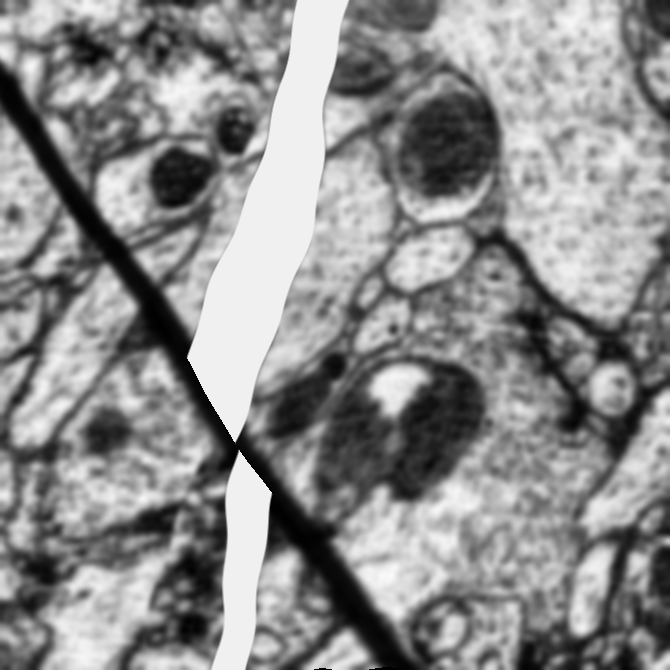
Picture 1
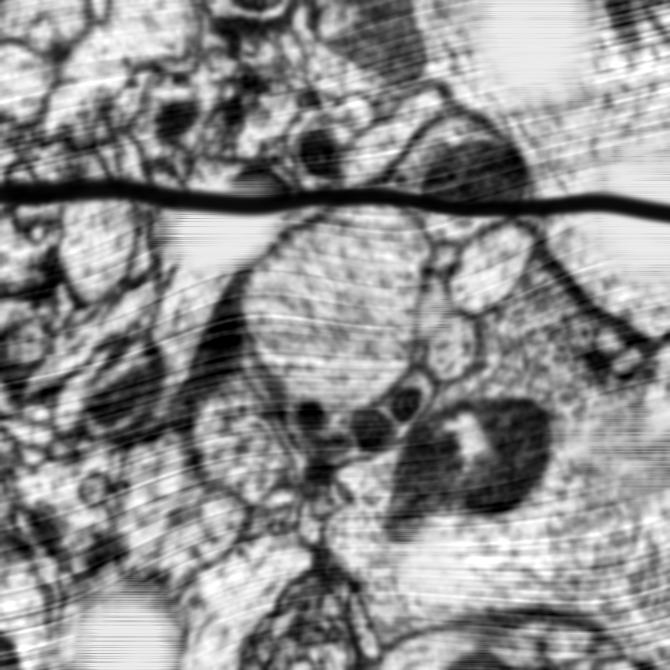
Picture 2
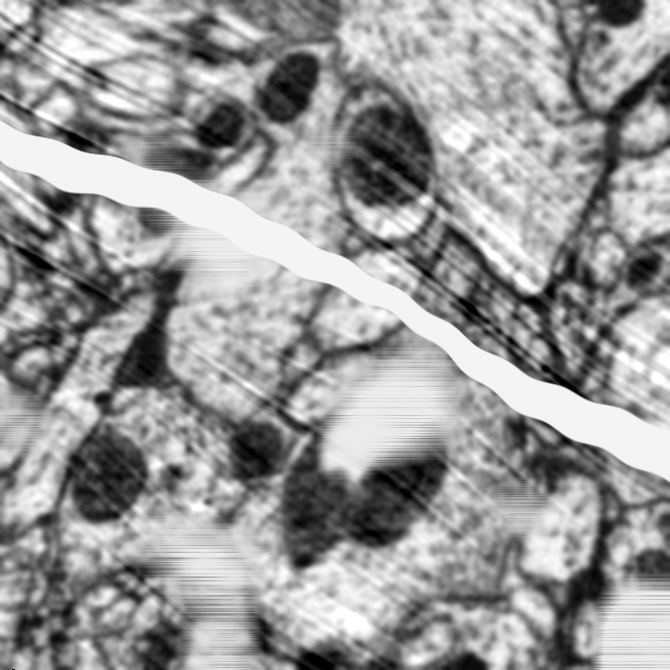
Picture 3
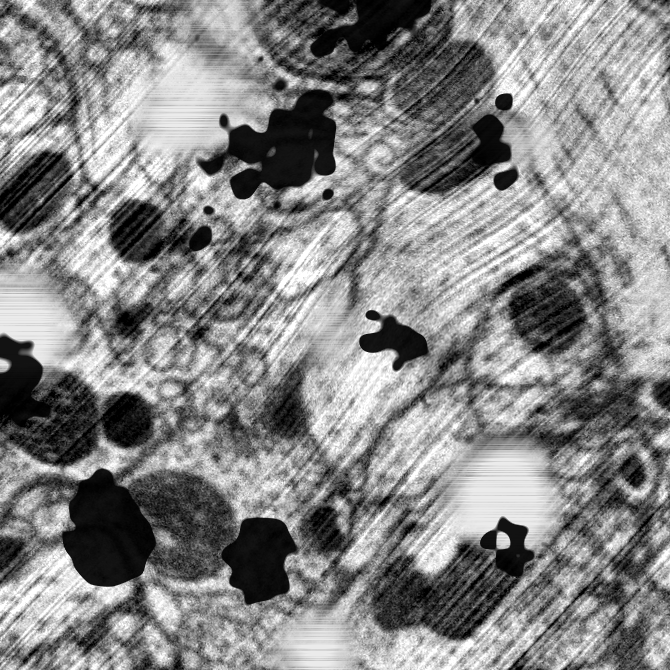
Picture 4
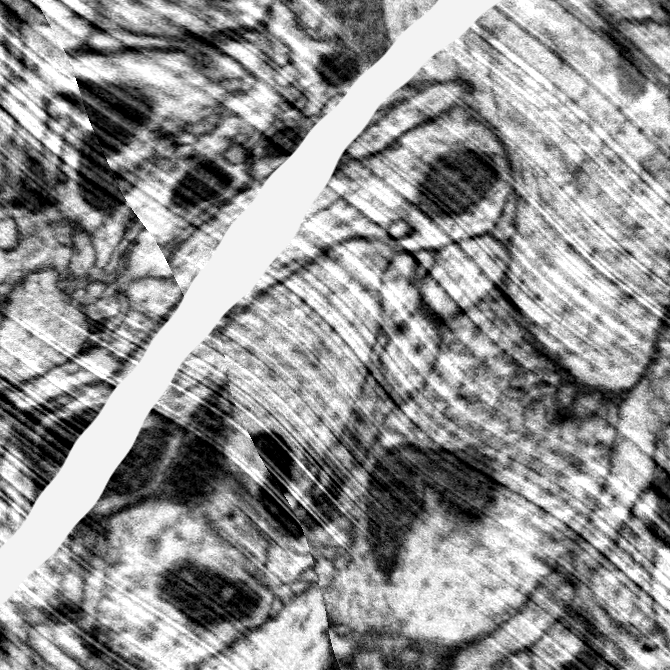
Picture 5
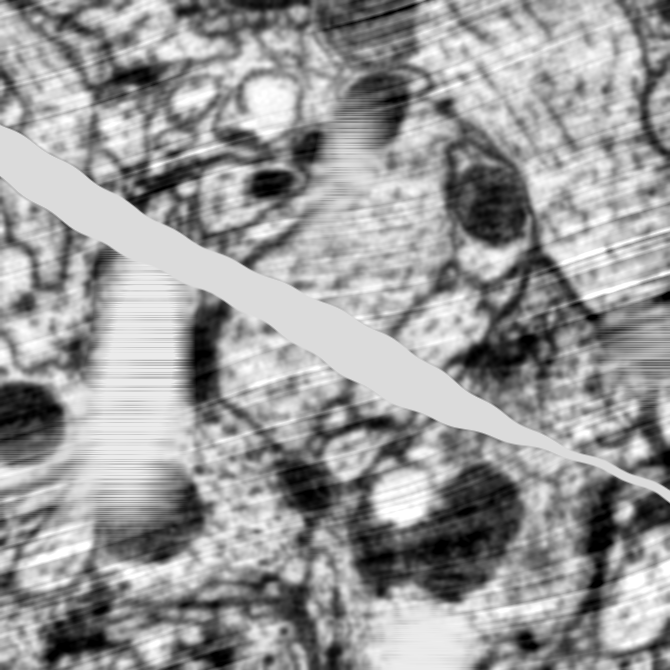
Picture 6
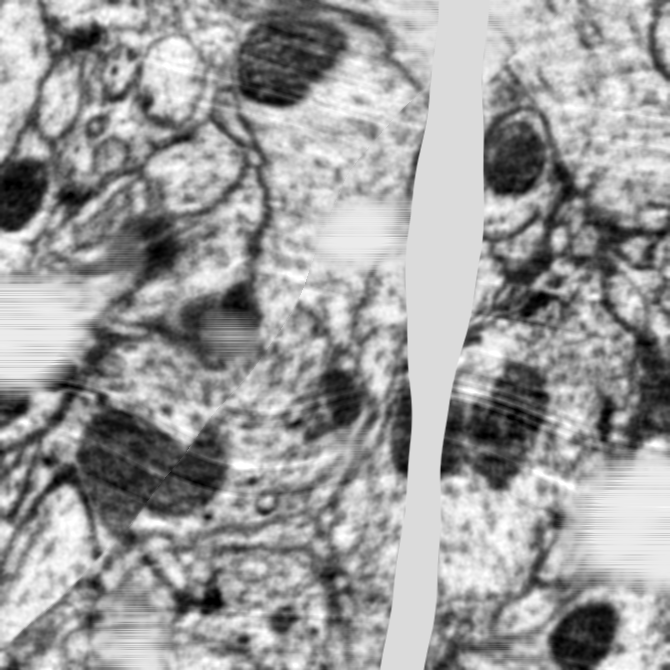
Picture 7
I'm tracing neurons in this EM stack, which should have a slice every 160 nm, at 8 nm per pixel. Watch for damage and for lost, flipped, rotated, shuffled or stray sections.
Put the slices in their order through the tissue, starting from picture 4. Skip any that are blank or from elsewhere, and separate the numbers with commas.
4, 7, 6, 3, 1, 2, 5

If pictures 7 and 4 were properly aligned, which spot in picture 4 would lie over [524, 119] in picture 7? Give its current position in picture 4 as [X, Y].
[575, 274]

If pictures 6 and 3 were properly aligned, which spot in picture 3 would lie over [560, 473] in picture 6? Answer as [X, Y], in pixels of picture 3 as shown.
[474, 441]

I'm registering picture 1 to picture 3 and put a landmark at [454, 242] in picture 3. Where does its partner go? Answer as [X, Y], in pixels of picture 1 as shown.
[506, 243]

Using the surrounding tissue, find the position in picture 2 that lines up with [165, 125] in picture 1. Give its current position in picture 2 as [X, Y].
[248, 145]

